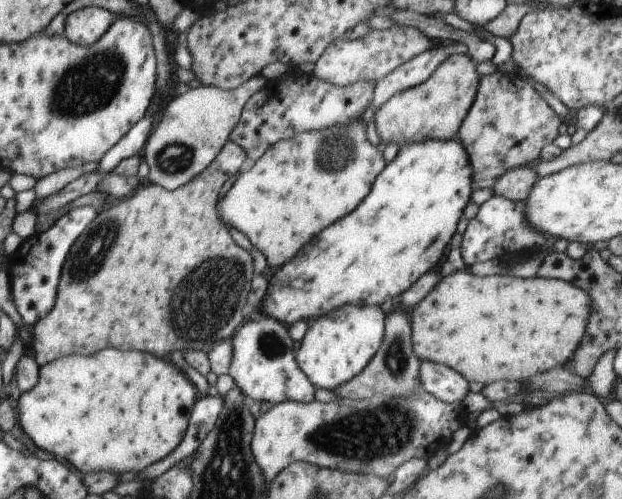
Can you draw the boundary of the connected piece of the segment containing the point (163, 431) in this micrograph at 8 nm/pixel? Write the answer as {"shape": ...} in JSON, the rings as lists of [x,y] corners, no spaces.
{"shape":[[[108,348],[94,356],[66,355],[42,365],[37,383],[20,395],[18,420],[38,448],[59,460],[68,460],[82,474],[143,471],[180,444],[197,401],[196,392],[193,382],[174,364],[146,352],[118,352]]]}

